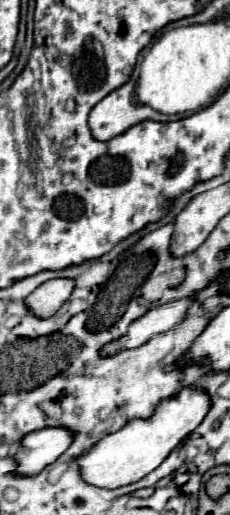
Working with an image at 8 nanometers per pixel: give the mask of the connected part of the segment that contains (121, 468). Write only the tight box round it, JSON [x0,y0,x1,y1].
[76,387,212,489]

